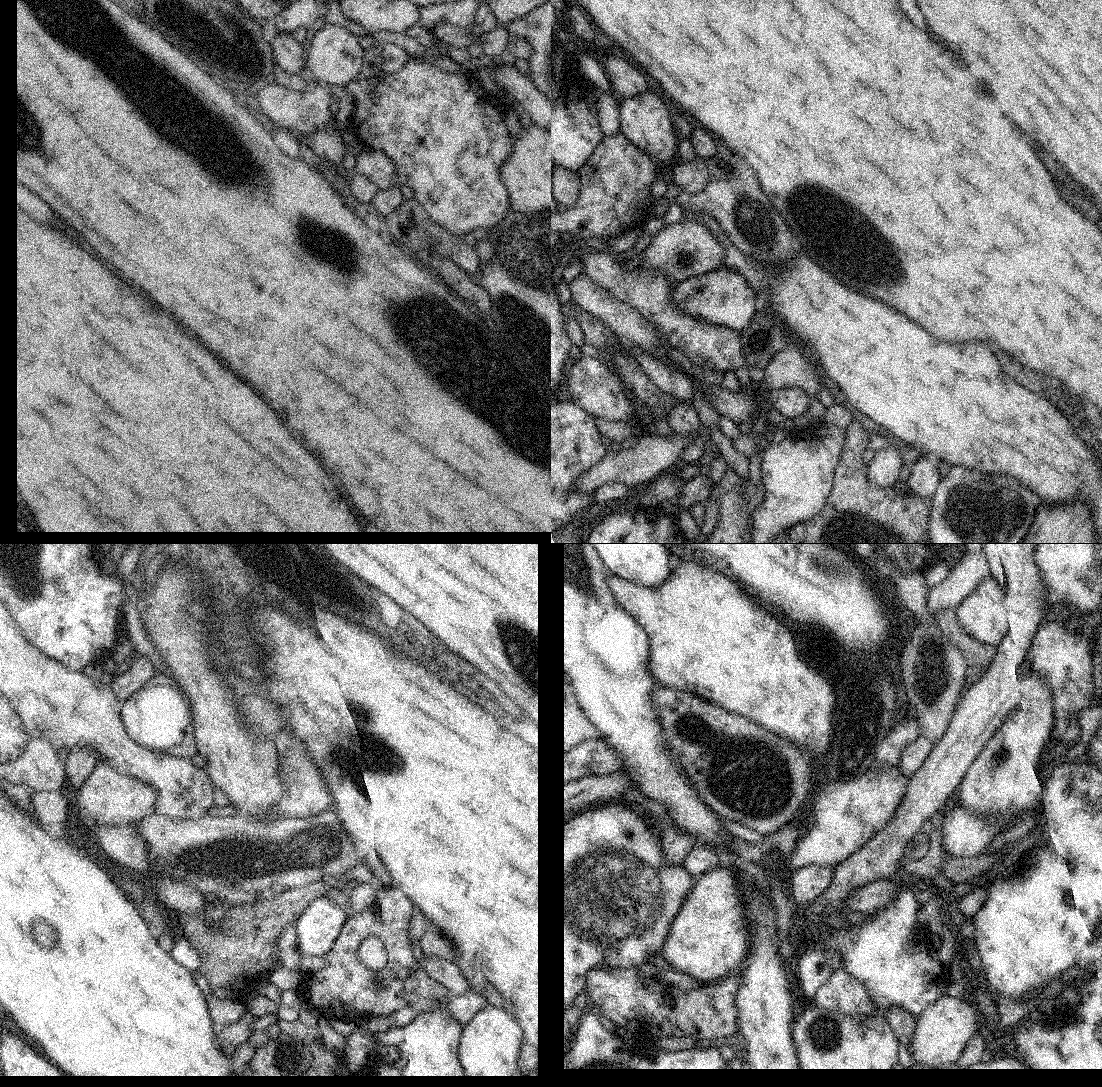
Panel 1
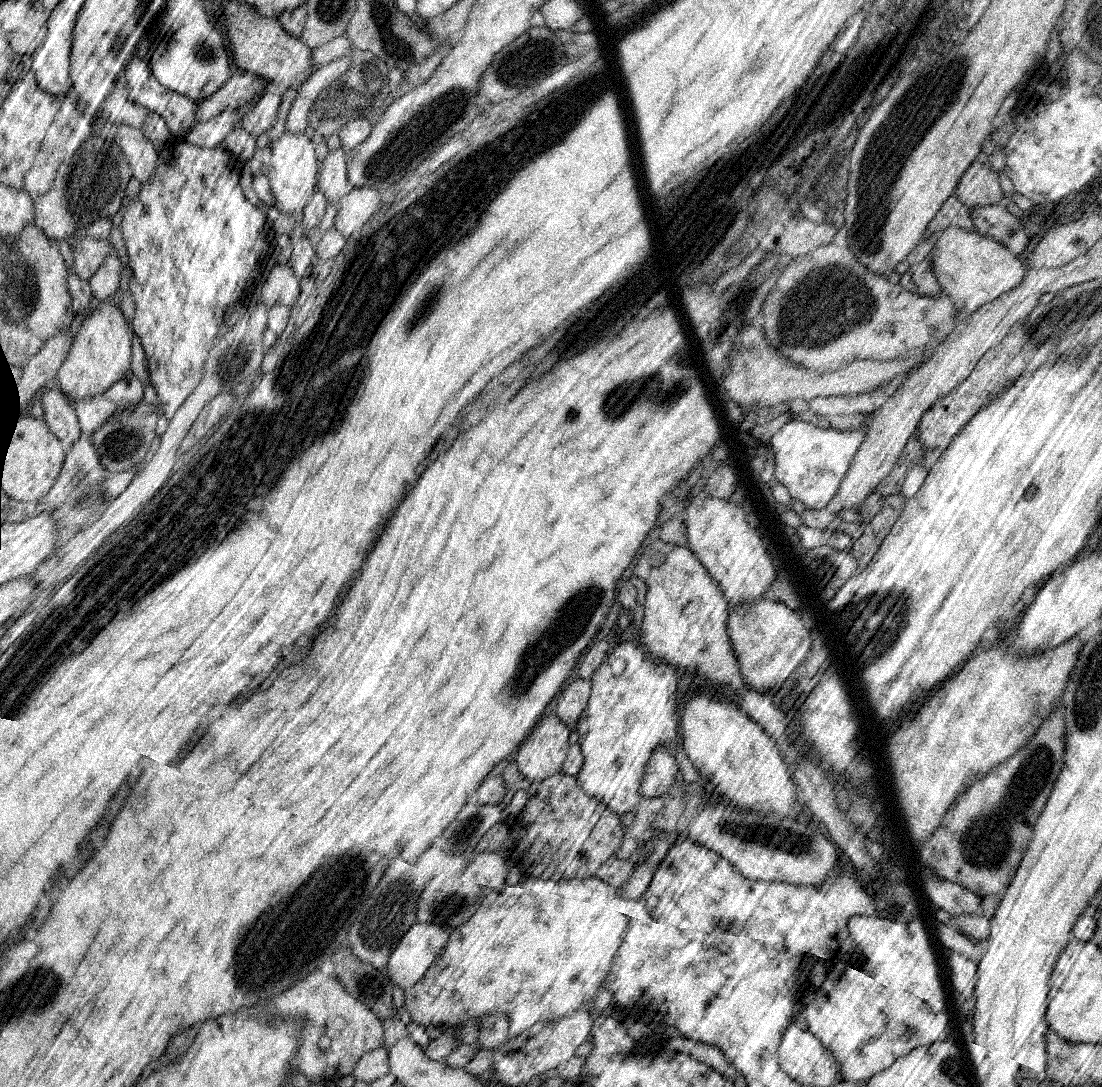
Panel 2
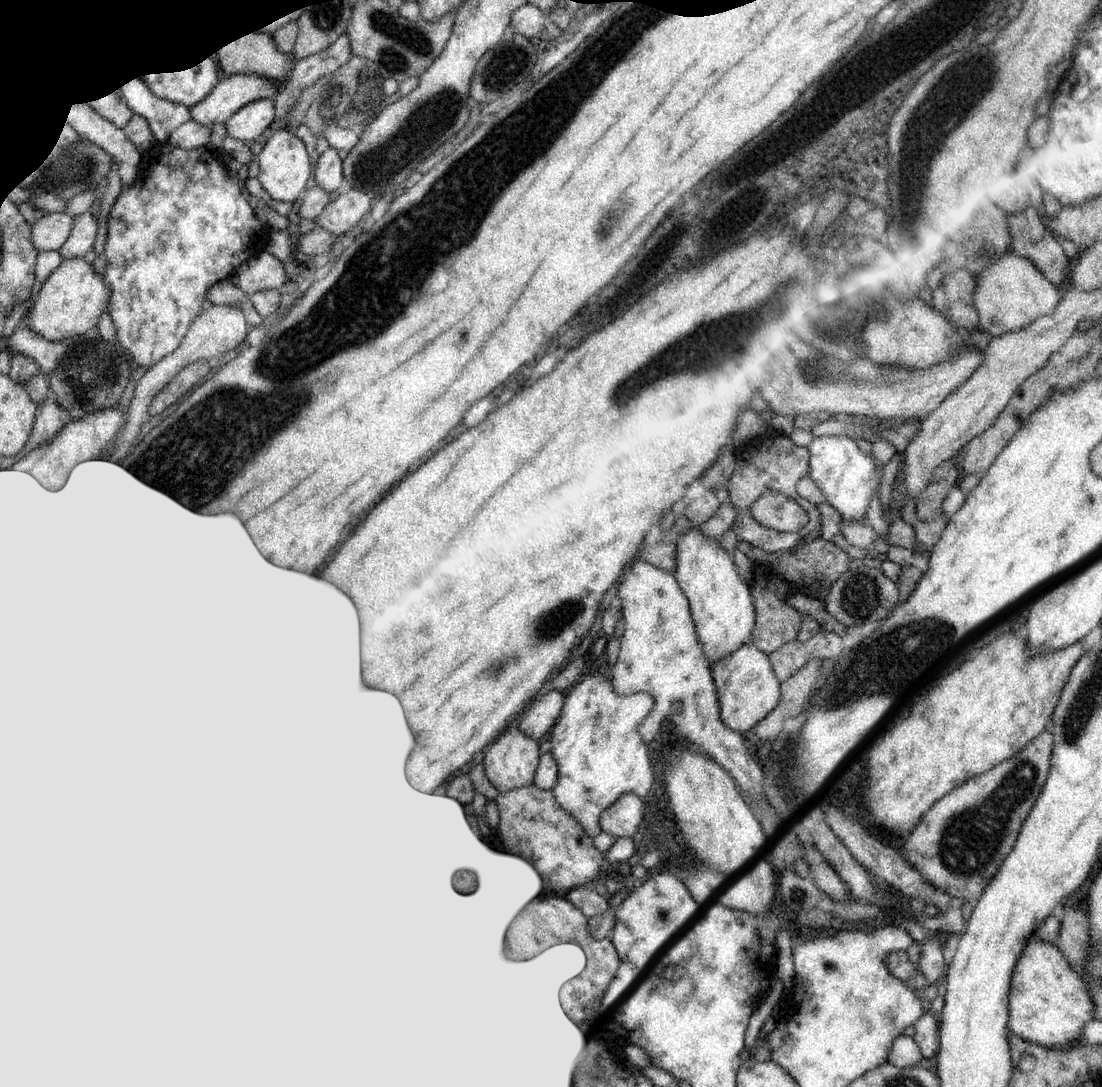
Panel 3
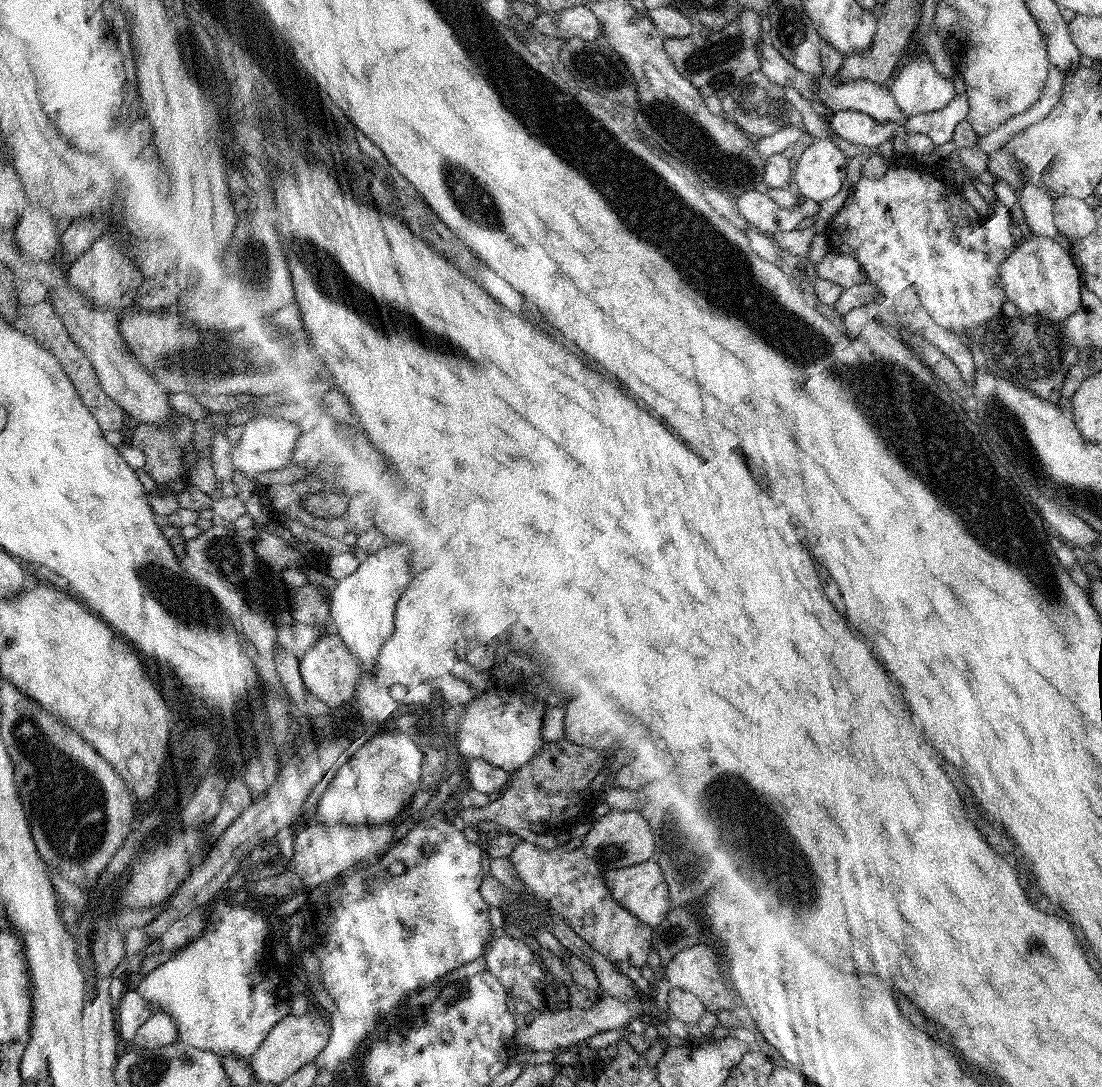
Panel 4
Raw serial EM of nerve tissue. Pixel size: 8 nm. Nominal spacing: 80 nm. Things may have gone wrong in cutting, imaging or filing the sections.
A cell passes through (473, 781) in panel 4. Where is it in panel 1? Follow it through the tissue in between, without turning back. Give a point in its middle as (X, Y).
(564, 185)

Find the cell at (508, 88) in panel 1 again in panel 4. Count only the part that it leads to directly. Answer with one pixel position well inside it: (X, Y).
(1037, 207)

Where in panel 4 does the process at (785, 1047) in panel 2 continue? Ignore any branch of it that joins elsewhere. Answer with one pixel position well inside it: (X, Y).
(294, 1043)

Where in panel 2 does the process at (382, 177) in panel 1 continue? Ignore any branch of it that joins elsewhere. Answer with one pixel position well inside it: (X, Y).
(279, 284)

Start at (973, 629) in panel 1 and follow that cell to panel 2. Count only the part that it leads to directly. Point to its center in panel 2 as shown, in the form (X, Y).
(766, 639)

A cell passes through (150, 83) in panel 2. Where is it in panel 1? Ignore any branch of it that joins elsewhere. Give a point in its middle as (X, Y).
(461, 14)

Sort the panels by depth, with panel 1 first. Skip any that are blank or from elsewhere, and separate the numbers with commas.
1, 4, 3, 2

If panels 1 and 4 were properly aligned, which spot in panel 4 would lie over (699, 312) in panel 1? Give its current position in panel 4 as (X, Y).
(611, 903)

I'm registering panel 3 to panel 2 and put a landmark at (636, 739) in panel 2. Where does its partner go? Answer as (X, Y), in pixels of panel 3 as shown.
(607, 766)

